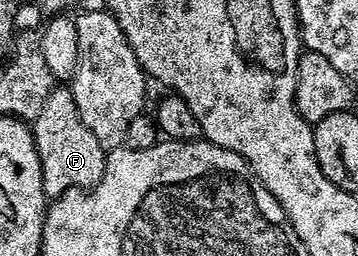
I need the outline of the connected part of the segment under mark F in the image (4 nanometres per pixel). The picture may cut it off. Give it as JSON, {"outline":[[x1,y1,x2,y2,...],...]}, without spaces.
{"outline":[[54,86,39,117,31,121,33,144,39,153,39,165,46,196,56,197,76,187,88,189,98,183,105,172,107,148,99,145,95,133,83,125,75,97,68,86]]}

